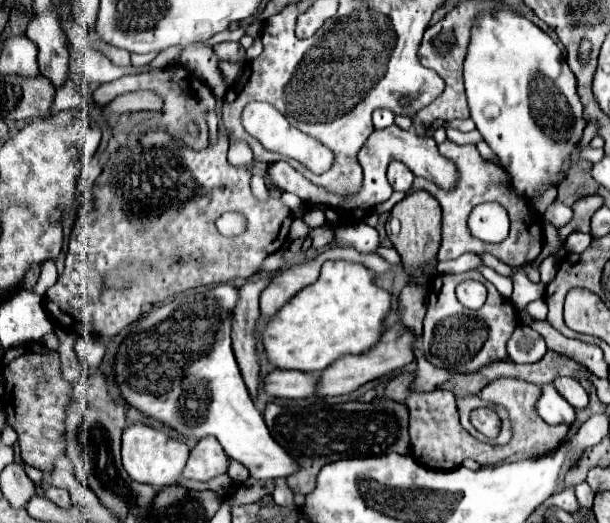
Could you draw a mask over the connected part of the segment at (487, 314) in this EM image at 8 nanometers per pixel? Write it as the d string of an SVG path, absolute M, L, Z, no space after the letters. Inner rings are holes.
M469 270L463 274L439 274L427 290L427 316L423 320L423 352L433 366L445 368L449 372L473 374L489 362L507 360L507 340L511 338L517 324L519 320L513 304L507 298L503 298L497 292L497 288L491 282L487 282L477 270ZM467 278L483 282L489 290L487 302L481 306L481 310L467 310L455 298L457 284L461 284Z

